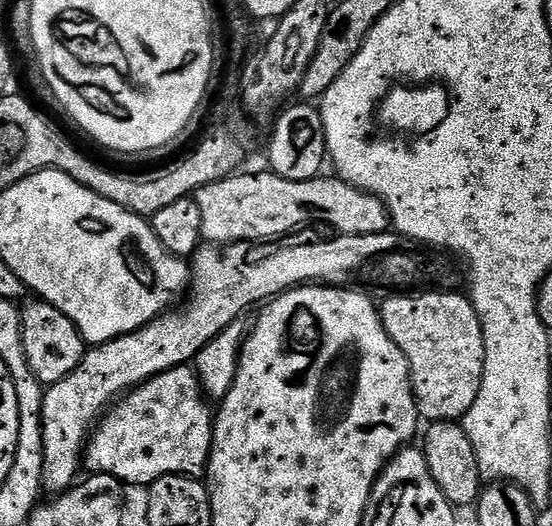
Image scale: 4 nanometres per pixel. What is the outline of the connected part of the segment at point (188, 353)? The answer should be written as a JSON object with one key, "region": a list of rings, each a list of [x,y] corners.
{"region":[[[387,232],[382,234],[366,234],[366,235],[348,235],[348,236],[331,236],[327,242],[302,242],[299,246],[286,246],[283,250],[278,250],[275,254],[266,254],[263,258],[254,258],[255,248],[249,242],[236,242],[229,245],[202,244],[194,251],[192,255],[192,281],[188,287],[188,297],[186,303],[183,301],[177,308],[171,308],[158,318],[154,318],[144,328],[140,328],[131,334],[120,336],[111,342],[105,342],[99,346],[90,346],[86,353],[82,355],[80,364],[68,376],[64,376],[64,380],[60,380],[55,386],[49,387],[42,395],[42,431],[44,432],[44,468],[42,469],[43,487],[51,495],[57,496],[66,493],[71,486],[79,481],[80,475],[84,470],[84,455],[86,452],[87,441],[96,425],[96,423],[121,399],[123,396],[136,389],[137,386],[143,386],[148,380],[152,380],[158,374],[168,372],[177,366],[185,366],[193,363],[198,357],[198,353],[213,340],[217,334],[224,332],[224,328],[228,328],[228,324],[239,321],[243,317],[249,306],[257,307],[259,304],[265,303],[271,298],[277,298],[279,294],[284,294],[288,290],[295,290],[297,286],[307,284],[321,284],[324,286],[337,286],[339,288],[357,288],[363,292],[375,292],[374,290],[390,290],[386,292],[454,292],[458,287],[458,270],[454,267],[455,259],[447,256],[441,249],[433,246],[427,246],[424,242],[416,242],[413,238],[405,238],[397,232]]]}

